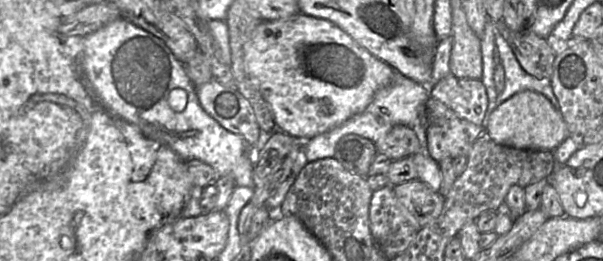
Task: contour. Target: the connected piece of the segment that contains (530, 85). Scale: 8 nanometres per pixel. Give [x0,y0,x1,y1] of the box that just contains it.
[494,27,559,109]

